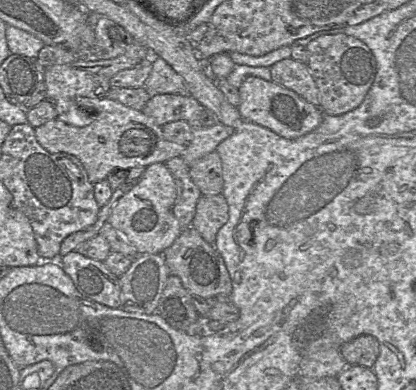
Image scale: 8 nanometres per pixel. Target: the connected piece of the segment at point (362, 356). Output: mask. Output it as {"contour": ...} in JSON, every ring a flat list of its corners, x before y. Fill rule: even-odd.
{"contour":[[369,334,359,335,340,346,347,365,372,368,380,351,378,340]]}

